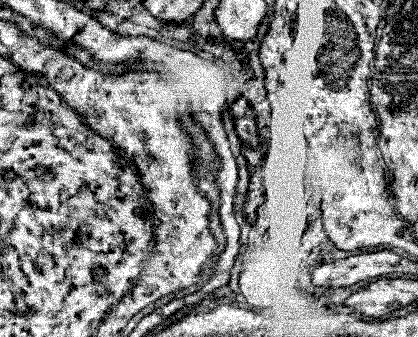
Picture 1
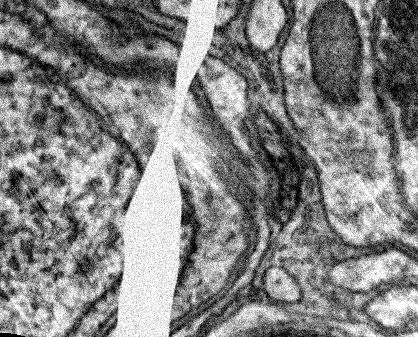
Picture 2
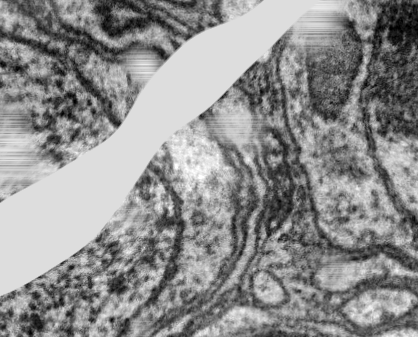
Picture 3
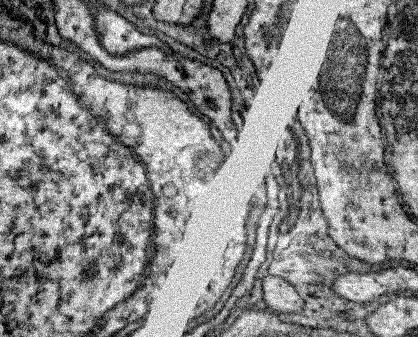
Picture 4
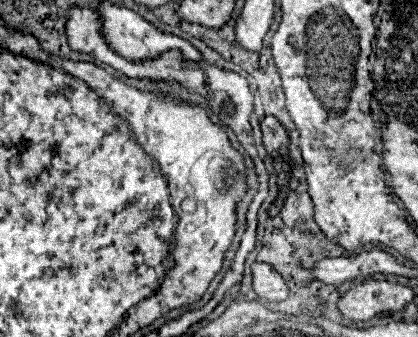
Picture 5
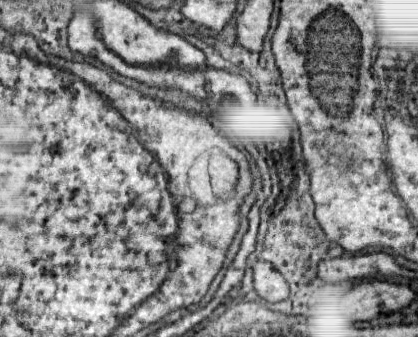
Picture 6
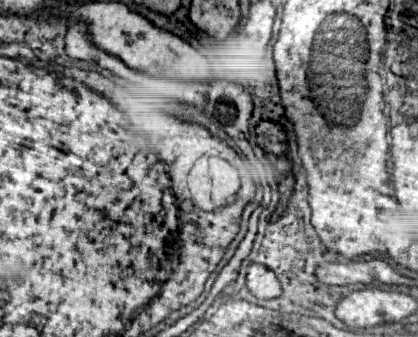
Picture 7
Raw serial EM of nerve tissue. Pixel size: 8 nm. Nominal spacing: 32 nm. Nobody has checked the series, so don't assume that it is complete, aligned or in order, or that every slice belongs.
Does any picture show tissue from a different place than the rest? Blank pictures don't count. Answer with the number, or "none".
none

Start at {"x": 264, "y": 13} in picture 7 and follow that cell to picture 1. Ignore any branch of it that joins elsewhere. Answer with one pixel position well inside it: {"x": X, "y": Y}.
{"x": 243, "y": 6}

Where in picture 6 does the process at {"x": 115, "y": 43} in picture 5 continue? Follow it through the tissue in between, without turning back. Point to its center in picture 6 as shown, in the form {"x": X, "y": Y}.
{"x": 135, "y": 40}

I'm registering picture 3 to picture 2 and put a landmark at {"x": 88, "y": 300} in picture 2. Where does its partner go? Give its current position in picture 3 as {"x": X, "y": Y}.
{"x": 123, "y": 318}

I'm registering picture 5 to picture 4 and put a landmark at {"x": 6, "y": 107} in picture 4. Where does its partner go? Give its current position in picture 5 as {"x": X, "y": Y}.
{"x": 29, "y": 112}

